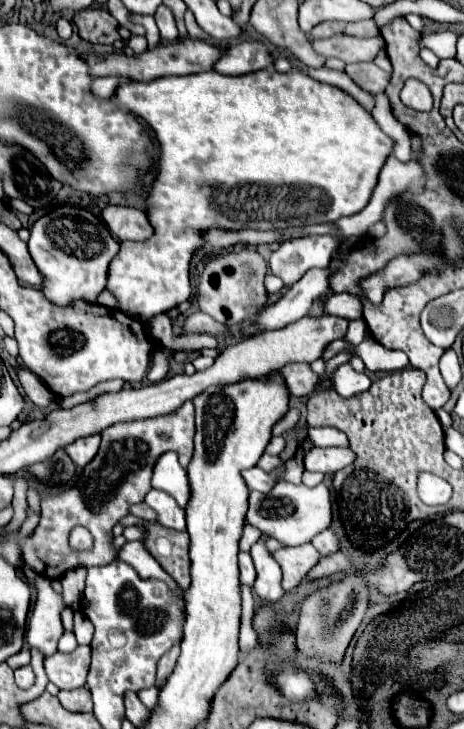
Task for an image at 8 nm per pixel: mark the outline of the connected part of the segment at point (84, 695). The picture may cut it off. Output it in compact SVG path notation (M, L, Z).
M86 686L74 688L74 690L62 690L58 694L58 700L70 712L92 712L90 690Z

